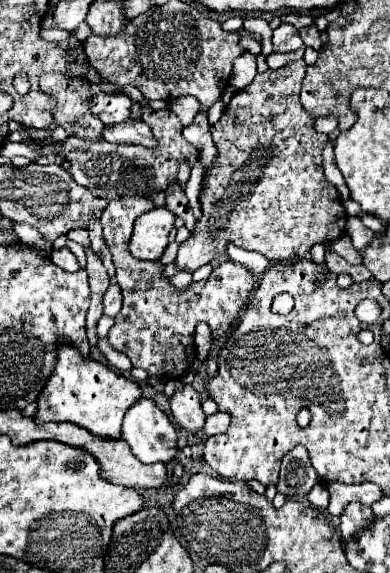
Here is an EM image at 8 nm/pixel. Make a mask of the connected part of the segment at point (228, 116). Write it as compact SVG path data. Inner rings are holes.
M296 60L296 62L290 62L290 64L282 66L282 68L266 70L266 72L262 72L262 74L258 74L252 84L248 84L246 88L242 88L242 90L236 92L236 96L234 96L234 98L230 100L230 104L226 106L222 118L212 126L212 136L214 136L214 144L216 144L216 148L218 148L218 158L216 158L214 166L210 168L210 172L208 172L208 176L206 176L206 186L208 186L208 188L204 188L204 190L202 190L202 196L200 196L200 202L202 202L202 220L196 222L196 232L194 232L194 234L180 246L180 250L178 250L178 258L176 258L174 264L176 264L176 268L178 268L180 272L182 272L182 270L184 270L184 272L194 272L194 270L202 268L204 264L210 264L214 258L218 258L218 256L226 250L226 244L228 244L228 242L234 242L236 246L240 246L240 248L244 248L244 250L260 252L260 254L264 254L270 262L280 262L280 260L290 260L290 262L294 262L294 260L300 260L300 258L306 256L306 252L308 252L316 242L320 242L320 244L326 246L326 268L328 268L328 272L334 272L334 274L344 274L344 272L346 272L346 274L352 276L354 282L362 282L362 280L370 280L370 278L372 278L372 274L370 274L370 270L368 270L366 266L354 266L354 264L346 262L344 258L340 258L338 254L332 254L332 252L328 250L330 244L344 234L346 212L344 212L342 200L340 200L340 196L338 196L338 190L326 180L324 168L322 168L322 148L324 148L324 144L328 142L328 136L318 134L318 132L314 130L314 118L312 118L312 116L304 110L304 106L300 104L300 84L302 84L304 72L306 72L306 62L304 62L304 60Z

